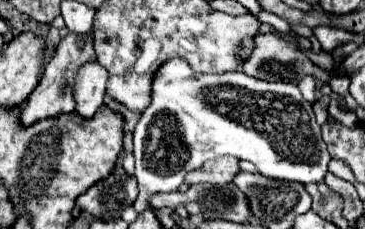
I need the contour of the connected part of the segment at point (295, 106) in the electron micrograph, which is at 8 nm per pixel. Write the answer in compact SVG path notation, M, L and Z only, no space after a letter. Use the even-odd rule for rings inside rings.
M173 57L157 69L151 83L151 103L141 113L141 119L133 133L135 141L135 177L139 181L139 197L135 201L137 213L149 207L149 199L161 191L177 191L185 181L189 171L199 169L205 161L233 155L237 159L251 161L261 175L279 181L299 181L299 183L321 183L327 165L331 161L325 141L321 139L321 127L315 121L313 107L301 97L297 85L285 81L263 81L249 77L243 71L235 73L215 73L209 81L199 81L187 61Z

